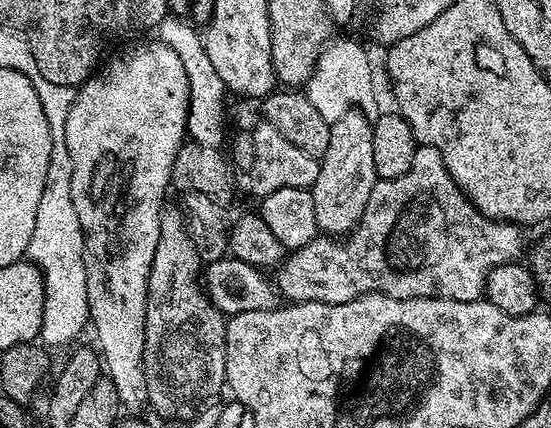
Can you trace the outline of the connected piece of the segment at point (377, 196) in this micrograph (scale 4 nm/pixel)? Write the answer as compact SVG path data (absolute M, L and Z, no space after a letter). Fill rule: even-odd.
M419 145L412 167L404 171L396 179L387 181L378 179L375 186L372 187L372 193L368 197L367 206L364 207L363 215L358 221L358 225L353 230L345 234L344 239L337 236L319 235L312 239L304 247L293 250L285 258L284 264L277 270L276 288L287 302L297 303L299 301L319 301L320 303L348 303L365 293L383 293L392 299L412 299L413 297L439 297L440 299L456 299L457 301L477 301L485 294L486 280L488 275L496 267L508 265L519 260L522 248L526 245L526 237L523 226L514 225L510 221L497 221L491 217L483 215L473 203L466 197L466 192L459 187L452 179L448 167L444 163L444 155L436 151L436 147L431 145Z

